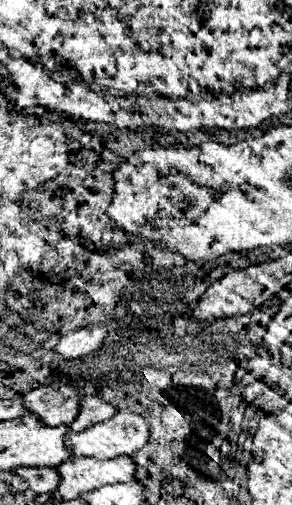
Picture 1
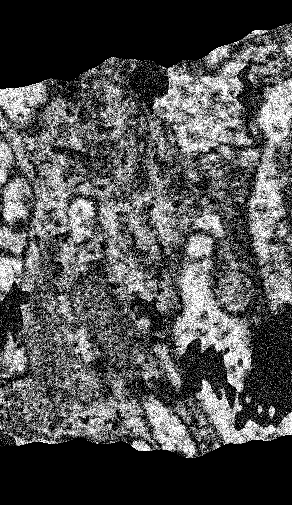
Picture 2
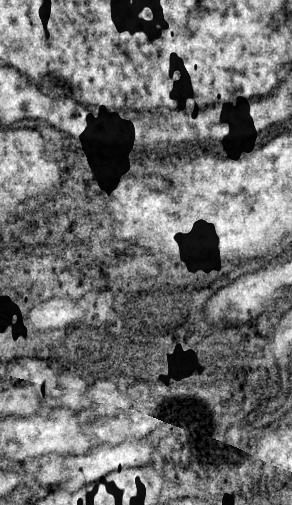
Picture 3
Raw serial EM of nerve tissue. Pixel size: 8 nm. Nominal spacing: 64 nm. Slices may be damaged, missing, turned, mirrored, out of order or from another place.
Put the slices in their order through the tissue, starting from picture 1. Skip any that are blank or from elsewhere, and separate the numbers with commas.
1, 3, 2

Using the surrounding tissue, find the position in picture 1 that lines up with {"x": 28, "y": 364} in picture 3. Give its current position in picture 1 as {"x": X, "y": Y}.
{"x": 62, "y": 388}

